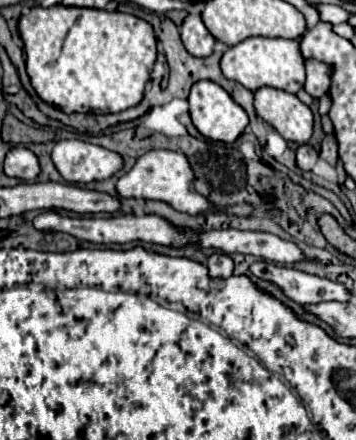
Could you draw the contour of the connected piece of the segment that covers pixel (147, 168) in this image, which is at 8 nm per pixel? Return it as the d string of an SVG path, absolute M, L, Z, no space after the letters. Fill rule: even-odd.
M159 149L159 151L149 151L143 157L139 157L137 163L135 163L135 167L117 181L117 191L119 191L121 197L159 199L159 201L167 201L177 211L199 215L203 211L209 211L211 209L211 203L207 199L203 199L203 195L199 195L191 187L193 179L195 179L193 169L191 169L187 157L181 151Z

